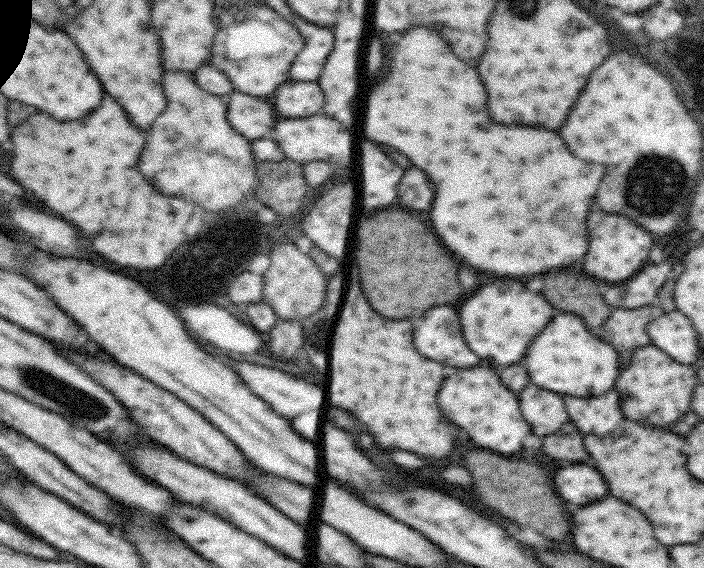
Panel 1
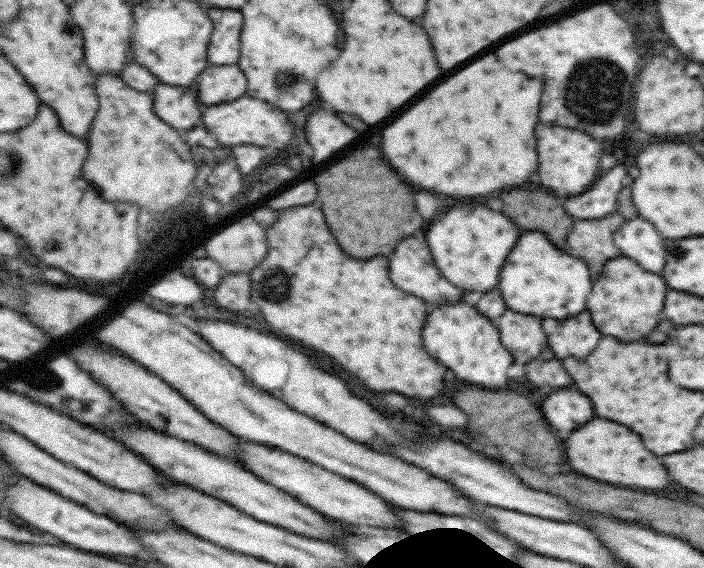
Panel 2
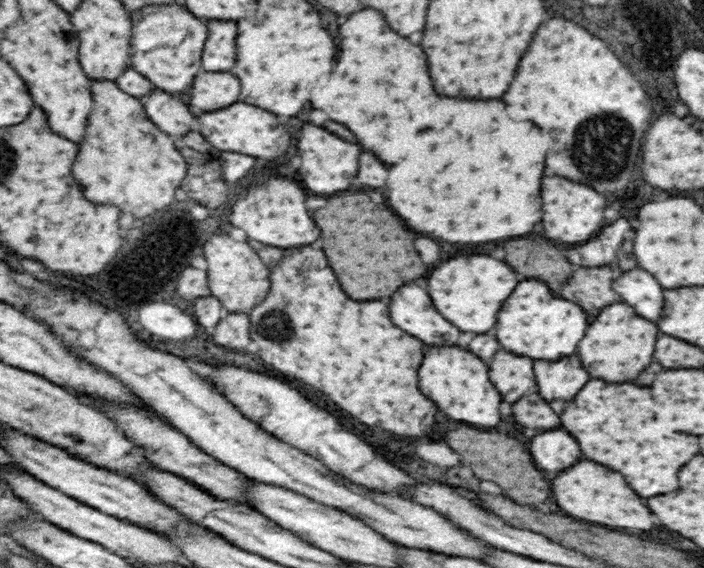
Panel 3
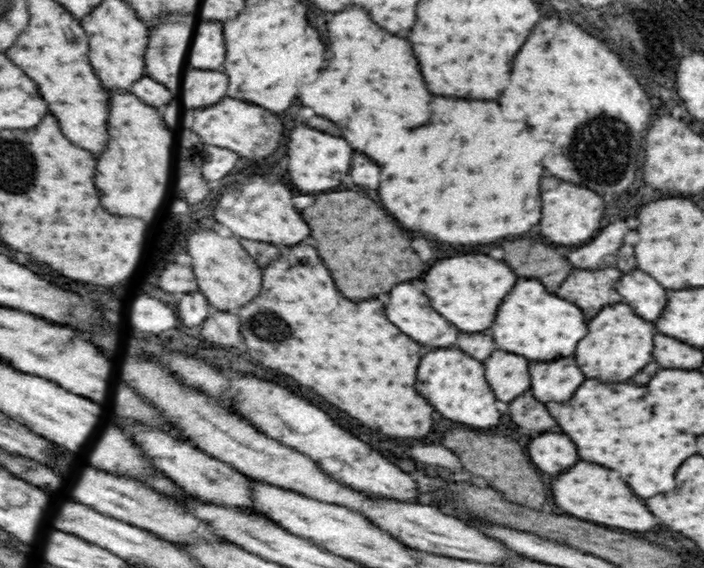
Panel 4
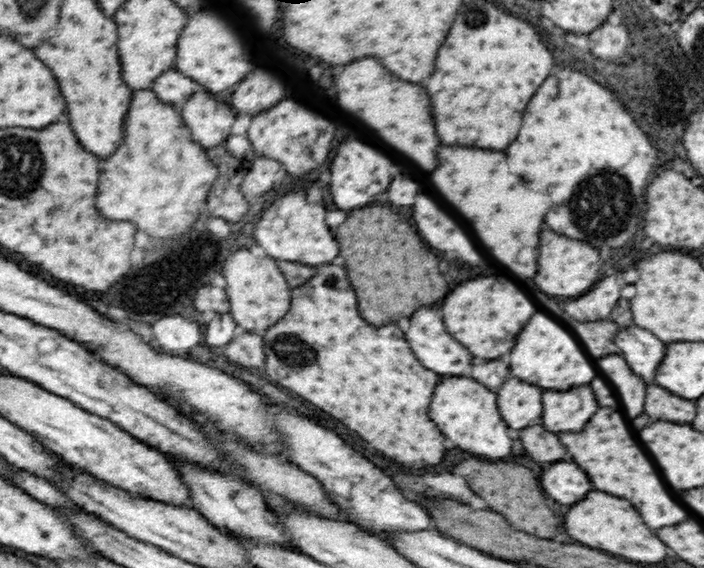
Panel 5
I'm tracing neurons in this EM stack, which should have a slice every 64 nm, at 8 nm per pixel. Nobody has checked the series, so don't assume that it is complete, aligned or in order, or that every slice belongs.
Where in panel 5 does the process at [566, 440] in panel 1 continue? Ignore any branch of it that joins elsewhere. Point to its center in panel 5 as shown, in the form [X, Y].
[544, 447]

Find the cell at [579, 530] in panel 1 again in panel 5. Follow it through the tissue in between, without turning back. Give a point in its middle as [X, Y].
[607, 523]

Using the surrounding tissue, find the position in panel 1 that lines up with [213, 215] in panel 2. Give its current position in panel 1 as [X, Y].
[271, 227]

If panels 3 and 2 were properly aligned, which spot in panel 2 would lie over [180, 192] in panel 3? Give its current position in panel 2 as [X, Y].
[196, 191]

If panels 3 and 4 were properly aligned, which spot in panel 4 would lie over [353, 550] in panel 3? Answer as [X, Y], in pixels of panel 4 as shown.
[346, 548]

